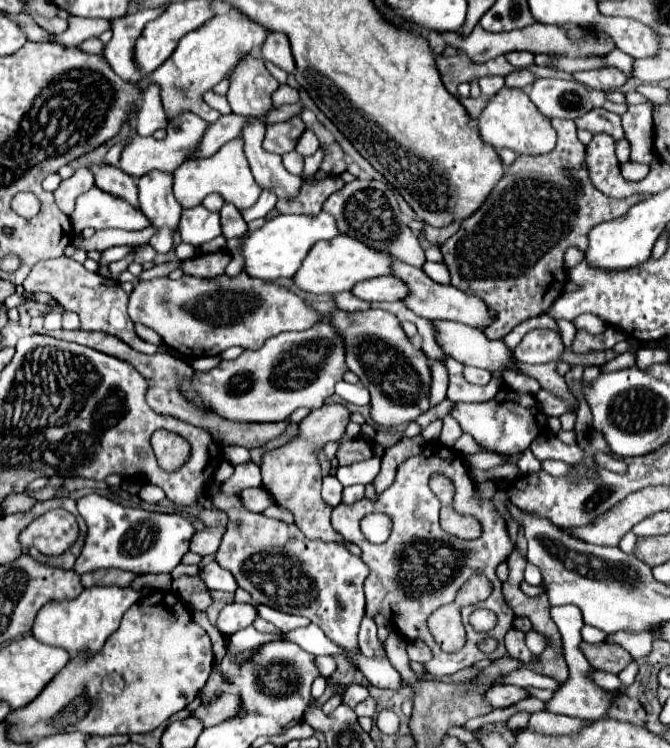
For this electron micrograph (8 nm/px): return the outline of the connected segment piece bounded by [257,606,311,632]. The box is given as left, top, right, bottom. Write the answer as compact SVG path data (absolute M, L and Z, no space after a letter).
M257 606L259 610L259 616L269 620L271 624L275 624L281 632L291 632L295 628L301 628L301 626L307 626L311 624L307 618L303 616L293 616L293 614L283 614L279 610L273 610L273 608L267 608L267 606Z

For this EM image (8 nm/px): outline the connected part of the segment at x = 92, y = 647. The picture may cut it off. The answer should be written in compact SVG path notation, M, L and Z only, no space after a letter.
M121 586L85 588L73 600L59 600L43 606L35 618L33 634L37 640L45 644L65 648L69 654L79 654L81 650L97 652L105 644L105 640L119 628L119 622L127 612L127 608L135 604L139 598L141 598L141 590L133 590L133 588L121 588Z

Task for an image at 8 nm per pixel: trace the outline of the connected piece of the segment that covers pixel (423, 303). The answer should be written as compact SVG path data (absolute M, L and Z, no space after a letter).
M395 262L393 274L399 276L403 282L407 282L409 296L403 302L417 316L423 316L427 320L453 320L453 322L461 322L465 326L479 328L479 330L485 330L495 320L495 312L491 308L487 308L487 304L479 296L461 292L455 286L437 284L421 268L415 268L415 266L409 266L409 264L403 264L403 262Z

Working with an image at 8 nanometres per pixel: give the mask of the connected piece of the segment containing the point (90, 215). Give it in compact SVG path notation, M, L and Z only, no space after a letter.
M97 186L77 198L77 206L71 214L71 228L79 234L85 228L121 228L142 230L151 223L140 209L129 206L125 200L115 198Z

